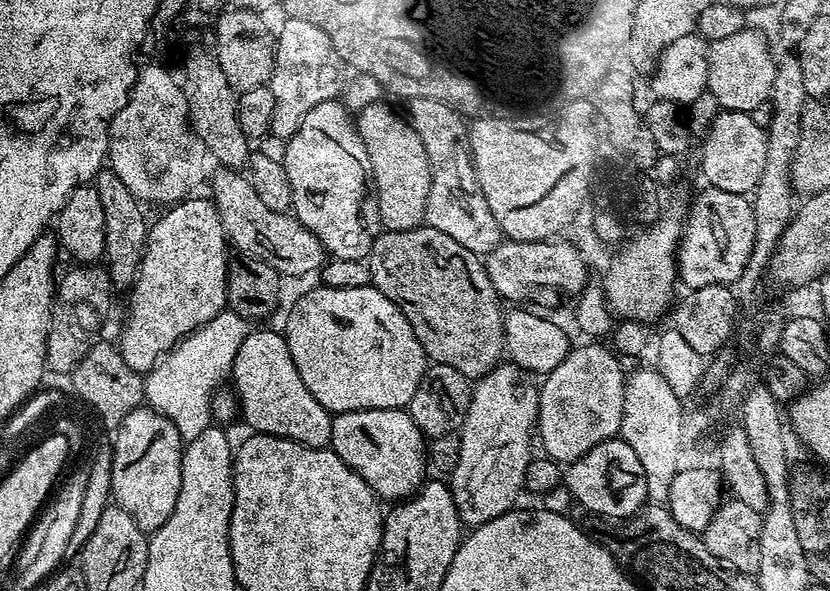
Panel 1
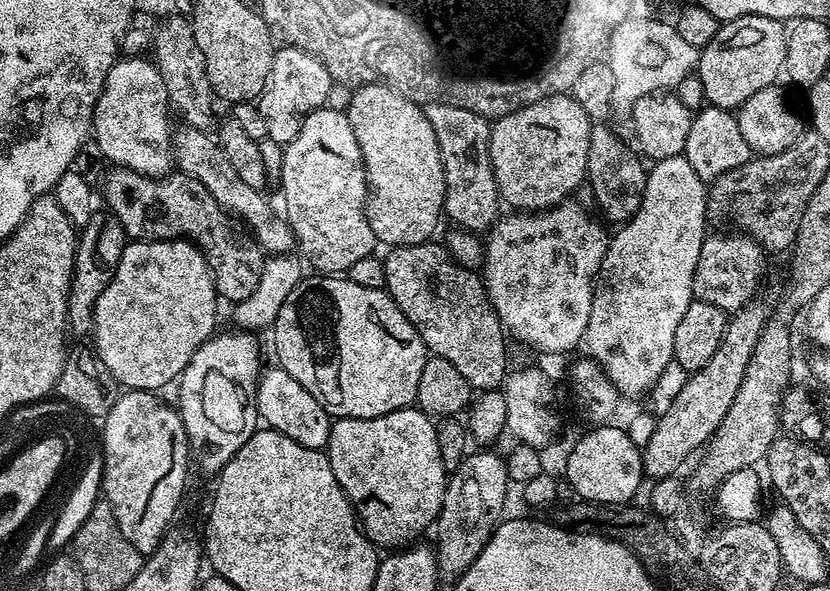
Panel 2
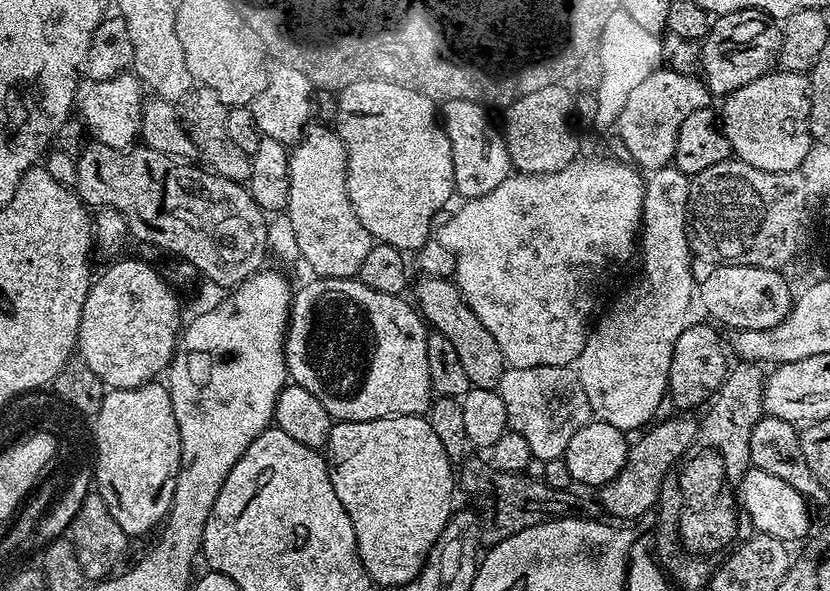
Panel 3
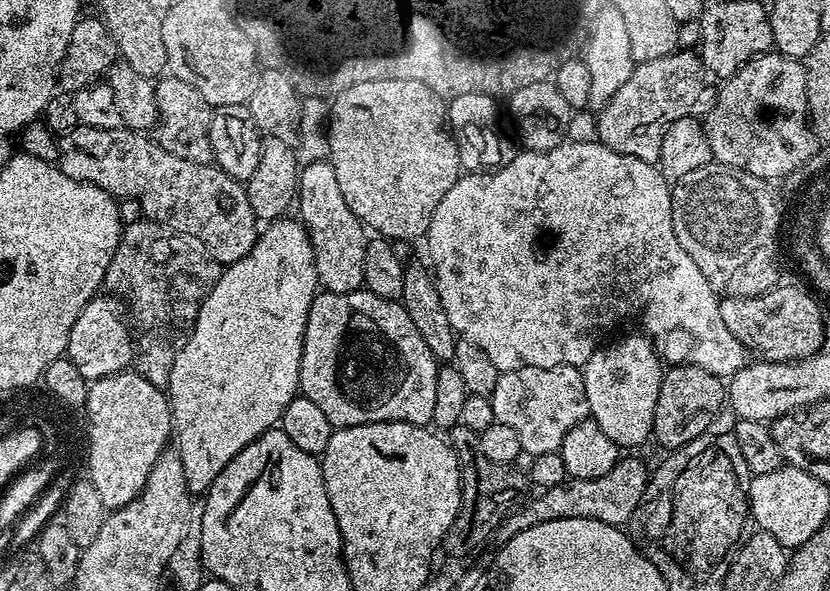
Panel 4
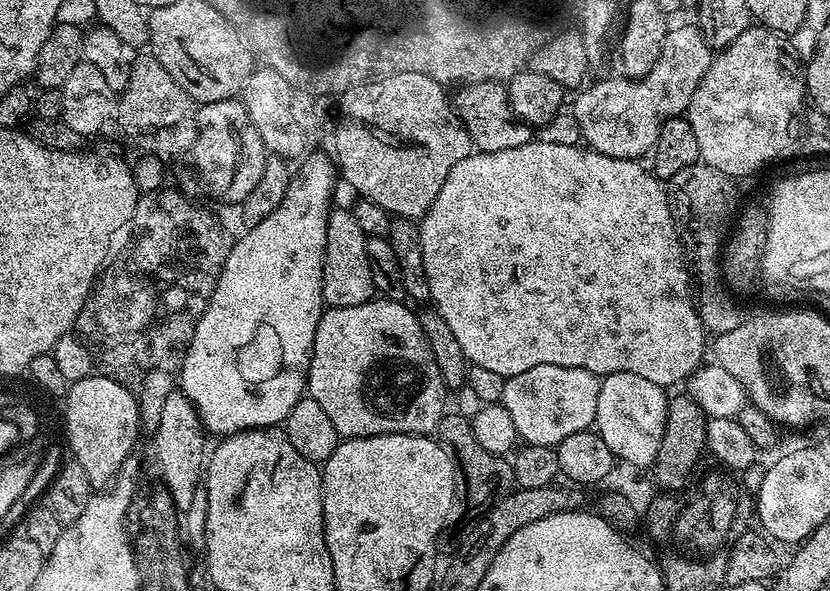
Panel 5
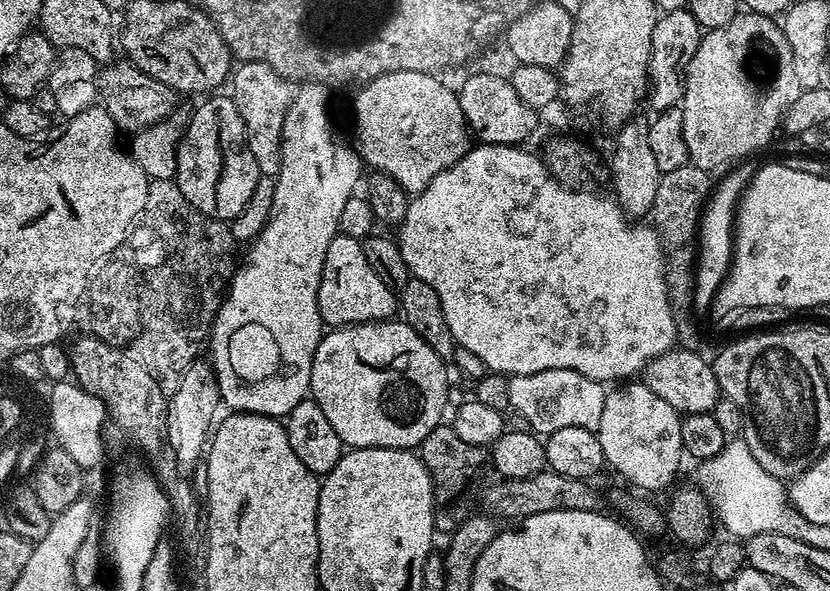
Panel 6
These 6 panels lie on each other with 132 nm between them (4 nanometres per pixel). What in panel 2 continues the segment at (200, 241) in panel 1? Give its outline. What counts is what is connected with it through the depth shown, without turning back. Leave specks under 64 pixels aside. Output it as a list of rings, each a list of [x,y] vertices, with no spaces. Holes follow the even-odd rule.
[[[133,240],[125,243],[114,278],[102,290],[94,310],[91,339],[96,353],[106,362],[106,370],[124,390],[156,392],[175,381],[186,370],[190,358],[217,331],[216,300],[218,293],[212,271],[196,245],[178,240]]]

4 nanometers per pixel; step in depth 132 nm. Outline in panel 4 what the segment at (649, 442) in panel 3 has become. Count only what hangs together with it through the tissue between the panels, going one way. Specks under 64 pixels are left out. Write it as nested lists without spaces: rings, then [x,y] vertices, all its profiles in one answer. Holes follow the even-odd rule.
[[[621,458],[602,478],[585,480],[564,479],[560,485],[537,491],[537,496],[508,515],[496,529],[494,536],[503,542],[514,538],[522,530],[542,522],[554,522],[558,518],[590,518],[617,526],[627,525],[629,518],[638,510],[650,488],[650,468],[640,460]]]

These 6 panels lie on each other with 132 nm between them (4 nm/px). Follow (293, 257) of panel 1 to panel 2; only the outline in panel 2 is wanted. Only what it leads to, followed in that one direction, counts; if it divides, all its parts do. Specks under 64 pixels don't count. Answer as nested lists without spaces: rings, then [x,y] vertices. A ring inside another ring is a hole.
[[[180,126],[172,133],[172,154],[174,164],[185,176],[194,178],[214,194],[214,202],[218,202],[251,235],[257,244],[260,245],[266,254],[282,256],[291,253],[297,247],[296,235],[292,232],[292,227],[288,225],[287,219],[279,211],[276,212],[268,205],[268,200],[263,195],[261,189],[254,186],[246,186],[242,178],[238,178],[234,166],[230,166],[230,158],[220,149],[219,143],[215,139],[208,137],[209,133],[203,128],[189,128]]]

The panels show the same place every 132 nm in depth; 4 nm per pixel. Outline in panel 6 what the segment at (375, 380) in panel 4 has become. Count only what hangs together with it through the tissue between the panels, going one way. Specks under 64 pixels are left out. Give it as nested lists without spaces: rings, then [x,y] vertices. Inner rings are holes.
[[[403,319],[376,320],[372,324],[350,324],[342,328],[332,328],[325,331],[318,342],[318,350],[314,350],[314,362],[310,366],[310,386],[308,387],[311,400],[326,414],[330,426],[334,426],[334,434],[338,434],[341,445],[353,448],[407,448],[419,449],[420,443],[430,434],[430,430],[441,427],[444,407],[448,404],[448,372],[444,369],[445,361],[414,330],[404,323]]]

